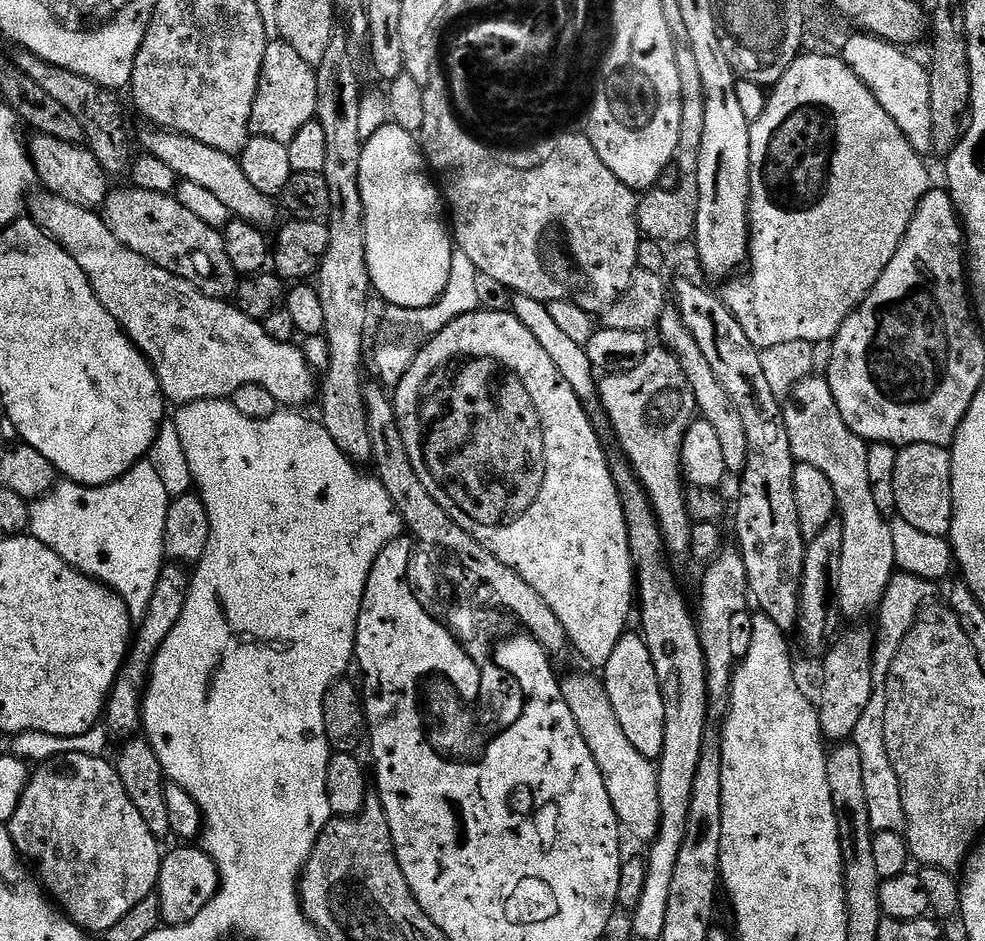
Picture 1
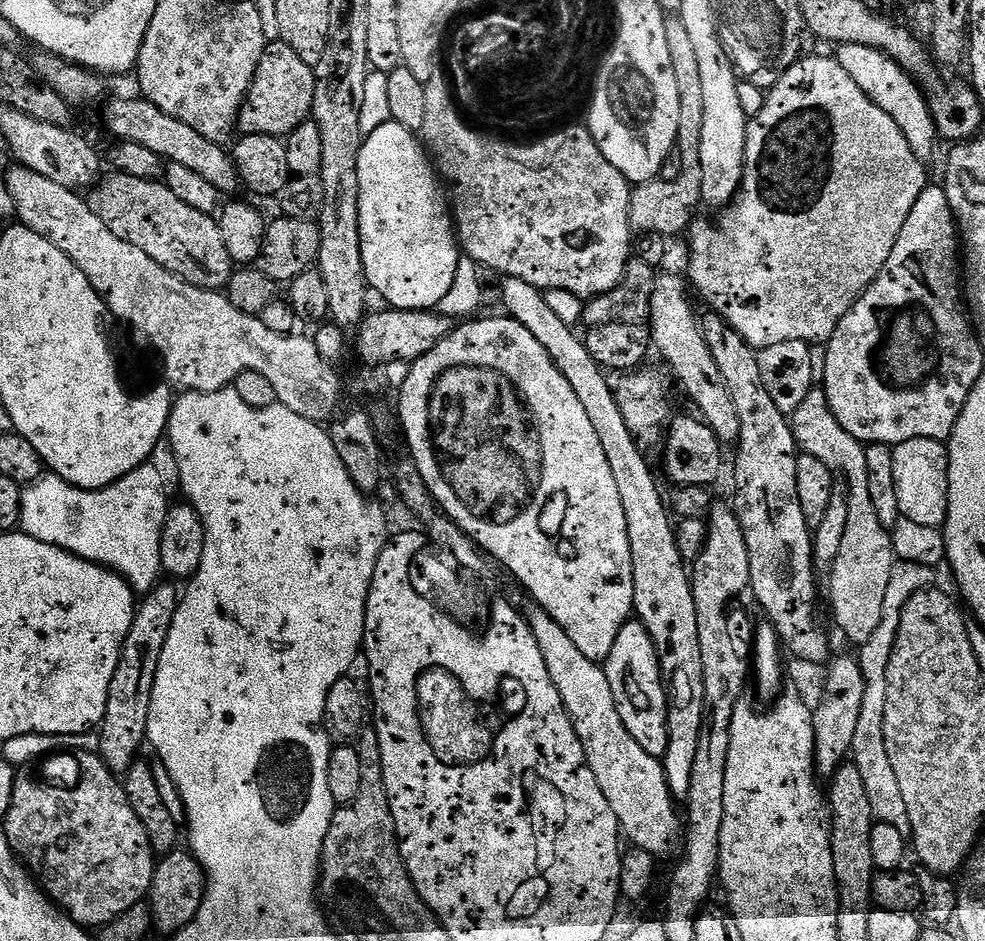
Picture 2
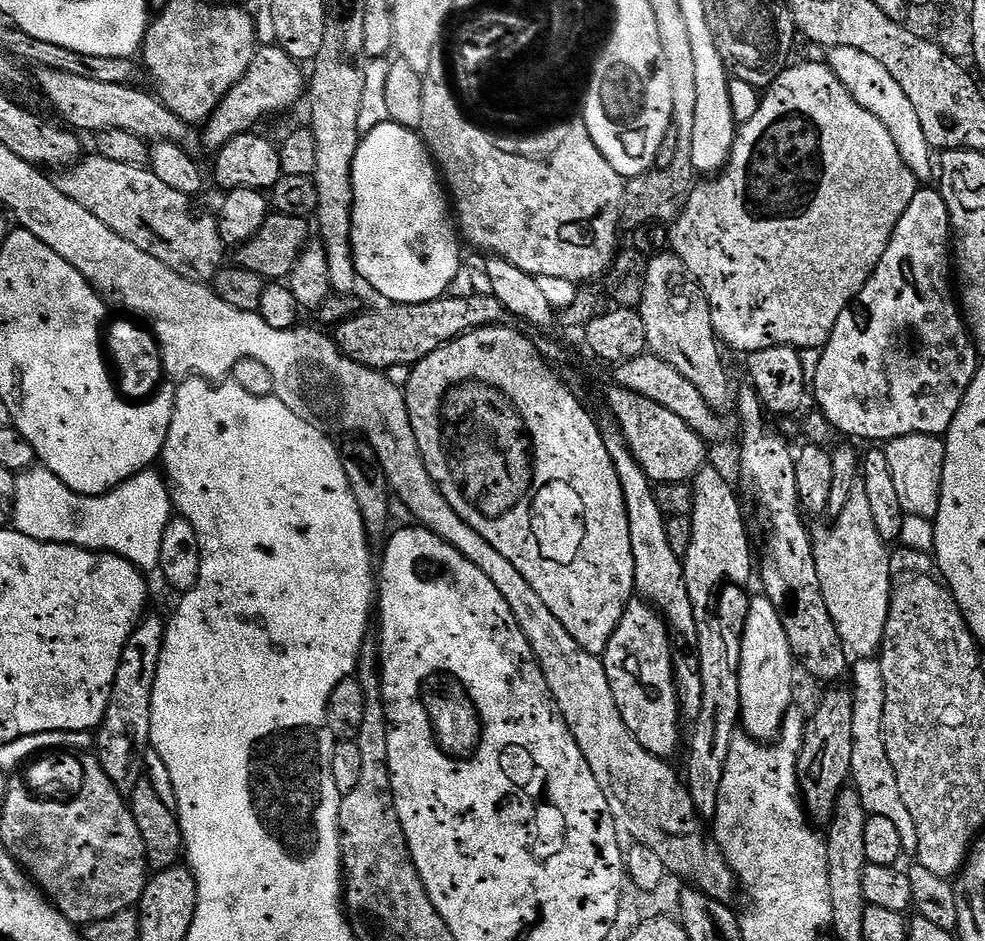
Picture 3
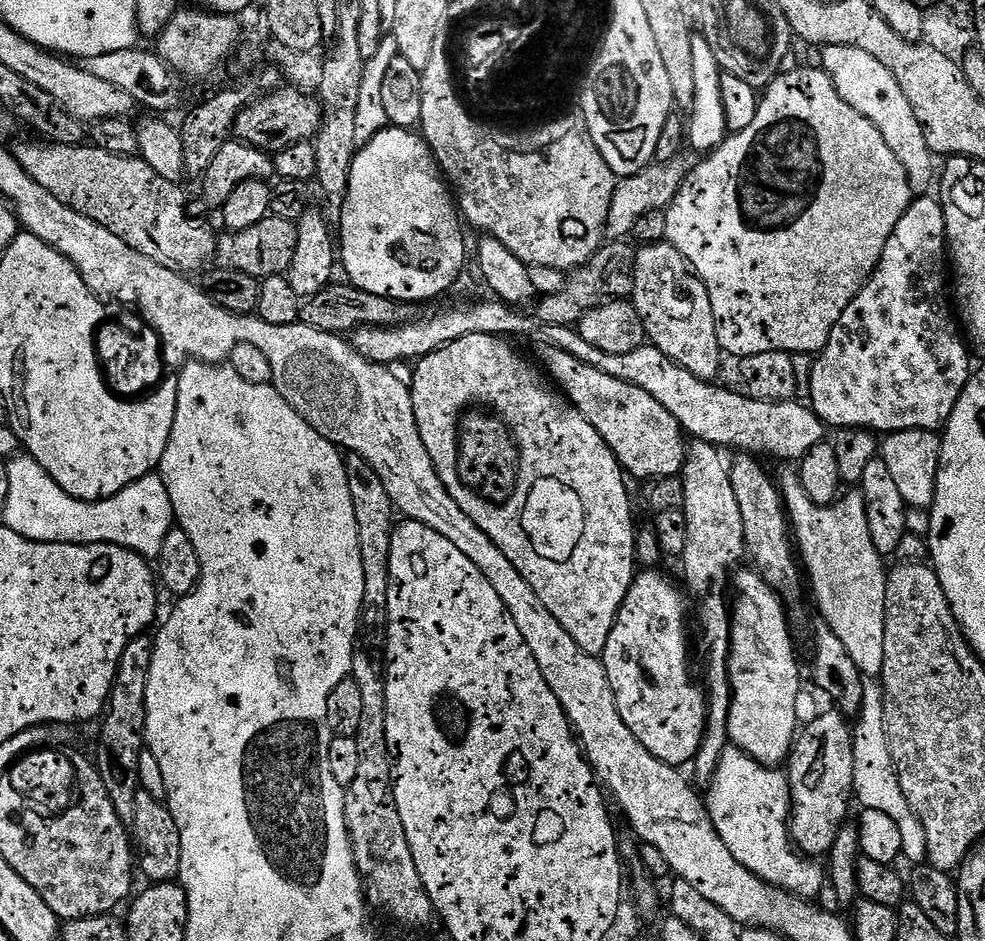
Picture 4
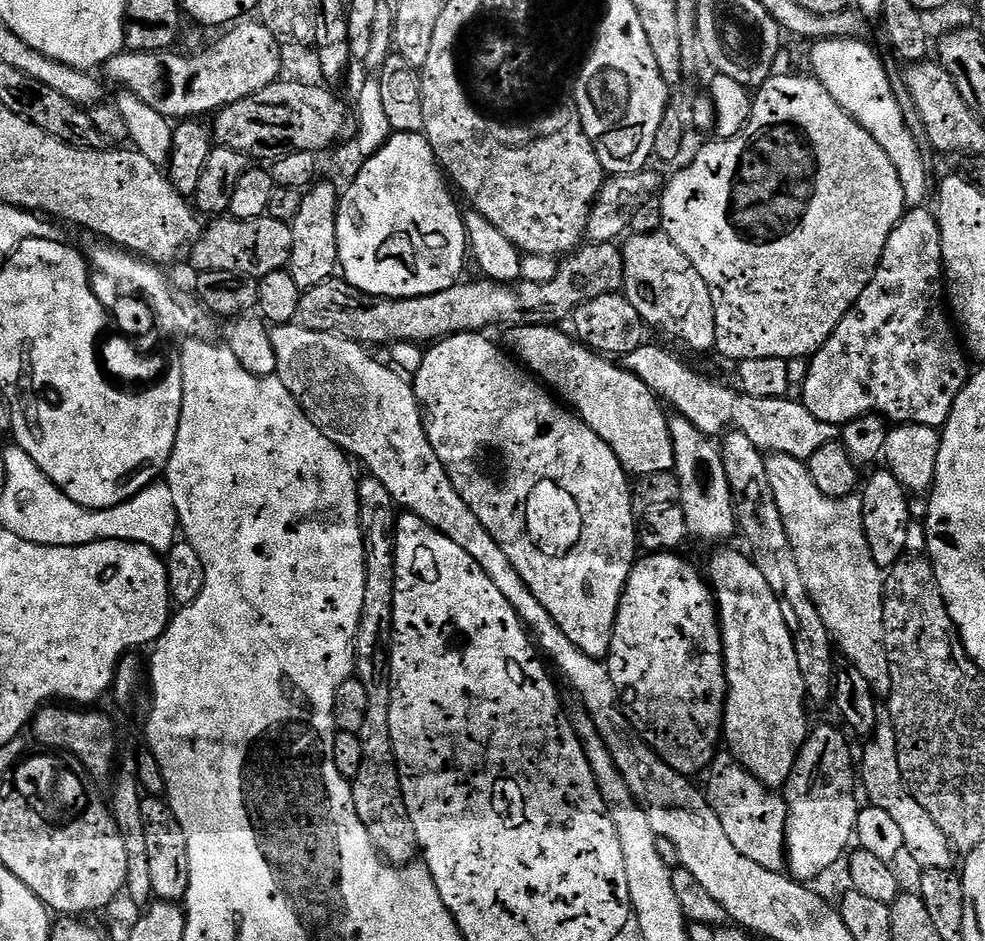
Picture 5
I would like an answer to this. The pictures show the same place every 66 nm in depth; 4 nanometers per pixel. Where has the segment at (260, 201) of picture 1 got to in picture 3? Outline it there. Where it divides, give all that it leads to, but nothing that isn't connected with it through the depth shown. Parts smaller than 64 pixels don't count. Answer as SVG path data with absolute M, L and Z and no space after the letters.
M60 68L35 69L36 80L44 91L52 108L61 116L69 129L77 133L95 134L102 130L128 130L130 134L138 134L138 138L149 142L179 144L191 154L202 148L202 136L193 125L187 124L178 114L174 114L161 102L159 96L151 91L143 92L132 84L115 84L114 82L94 82L94 78L81 76L79 71L63 72Z

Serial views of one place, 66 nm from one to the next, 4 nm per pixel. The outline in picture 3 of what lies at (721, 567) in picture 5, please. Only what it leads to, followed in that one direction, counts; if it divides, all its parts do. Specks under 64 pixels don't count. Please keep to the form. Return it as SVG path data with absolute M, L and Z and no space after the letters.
M757 594L748 604L748 613L744 616L744 633L740 636L738 651L738 686L742 689L740 722L743 731L753 740L775 741L784 729L784 719L793 707L798 662L792 657L790 638L786 638L786 630L782 630L782 618L778 610L774 610L772 603L763 594Z

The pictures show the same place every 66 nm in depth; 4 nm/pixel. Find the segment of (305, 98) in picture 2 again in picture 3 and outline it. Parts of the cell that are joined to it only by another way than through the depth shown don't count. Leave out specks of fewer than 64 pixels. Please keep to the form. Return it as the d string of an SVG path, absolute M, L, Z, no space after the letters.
M264 46L252 57L246 74L230 90L230 94L222 100L214 110L214 114L203 125L202 144L209 148L212 154L220 151L230 138L240 136L244 132L251 132L263 120L271 116L280 116L288 112L301 99L306 96L306 72L301 65L286 50L278 46Z

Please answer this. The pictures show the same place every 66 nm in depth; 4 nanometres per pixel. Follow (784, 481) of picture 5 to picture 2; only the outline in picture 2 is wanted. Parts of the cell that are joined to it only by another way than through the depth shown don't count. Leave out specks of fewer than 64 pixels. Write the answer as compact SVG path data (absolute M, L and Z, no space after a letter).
M853 483L851 489L852 497L848 503L850 522L846 526L846 538L842 538L840 556L830 569L832 581L828 584L828 592L832 595L832 616L837 626L844 631L846 639L863 646L874 630L878 630L878 622L882 622L882 601L886 599L886 585L890 583L894 555L889 529L878 522L867 483Z

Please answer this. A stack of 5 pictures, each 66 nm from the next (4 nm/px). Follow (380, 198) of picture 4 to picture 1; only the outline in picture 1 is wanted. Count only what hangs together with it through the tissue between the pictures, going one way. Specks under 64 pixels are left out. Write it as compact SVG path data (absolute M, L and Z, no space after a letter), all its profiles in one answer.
M387 122L373 137L364 141L360 193L366 226L366 266L370 270L375 295L381 296L392 308L429 308L439 300L448 285L454 237L446 223L446 204L441 189L413 133L398 124Z

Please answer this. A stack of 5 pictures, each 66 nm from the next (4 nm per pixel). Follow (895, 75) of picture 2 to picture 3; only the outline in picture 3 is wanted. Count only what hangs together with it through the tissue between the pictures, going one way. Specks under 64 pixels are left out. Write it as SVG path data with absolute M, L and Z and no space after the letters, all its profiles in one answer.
M854 46L833 48L827 53L827 56L828 67L832 69L838 82L842 82L846 90L850 90L854 102L870 110L870 114L874 114L874 118L878 118L878 122L882 122L882 126L890 130L890 138L894 138L894 146L898 146L898 154L902 154L902 162L910 166L917 181L931 181L928 179L931 176L933 179L934 176L934 149L926 142L926 134L922 131L922 122L918 119L914 105L911 104L910 98L906 98L902 86L894 82L890 70L886 70L882 62L877 62L875 58L862 54L862 50L854 50Z

